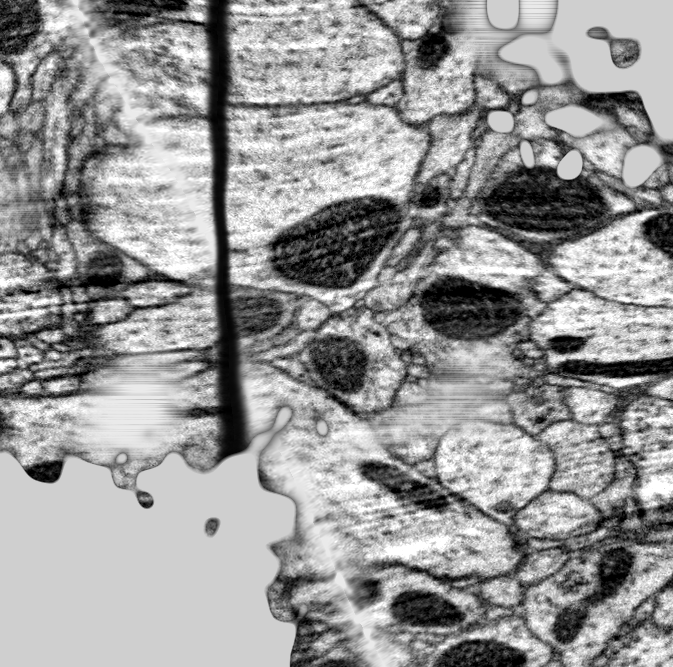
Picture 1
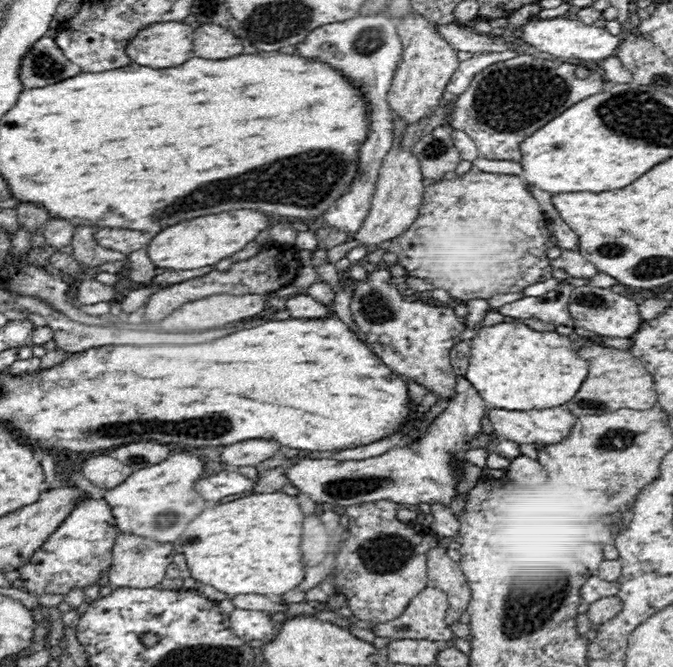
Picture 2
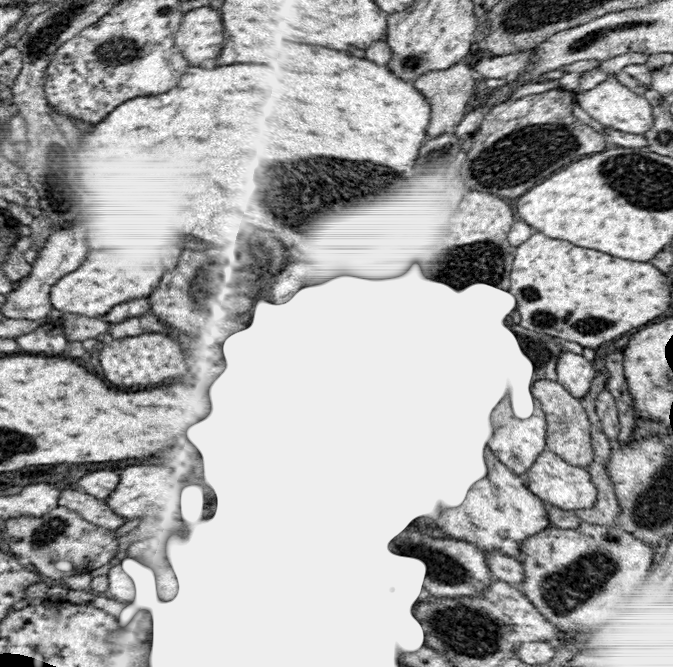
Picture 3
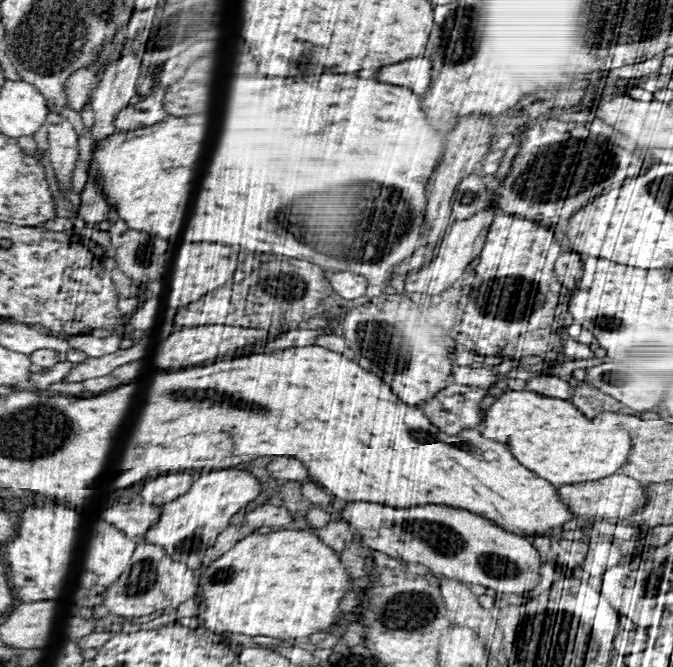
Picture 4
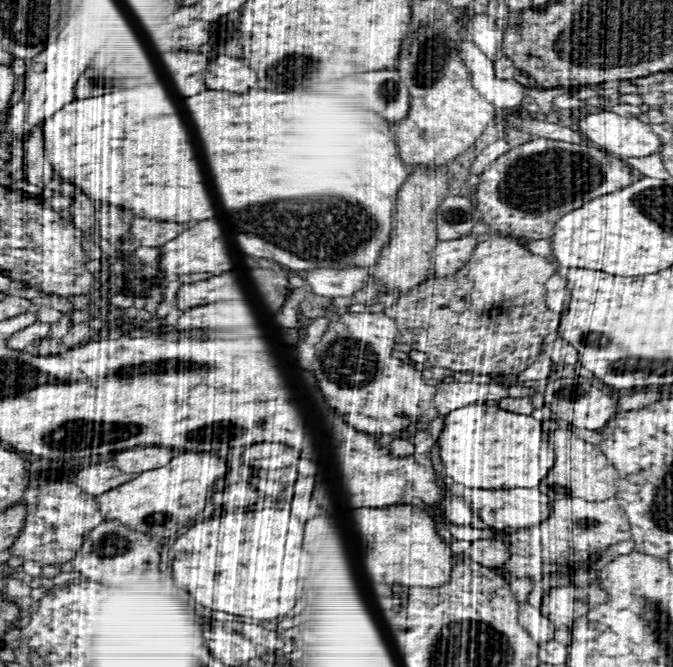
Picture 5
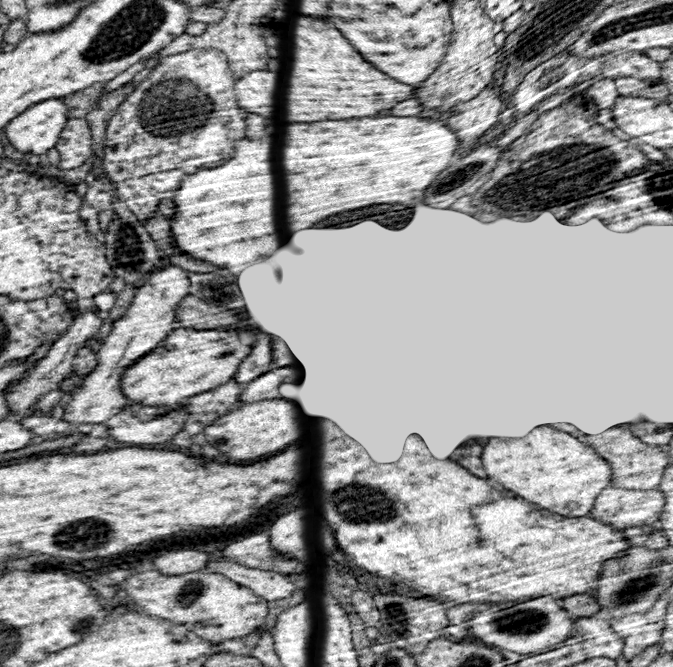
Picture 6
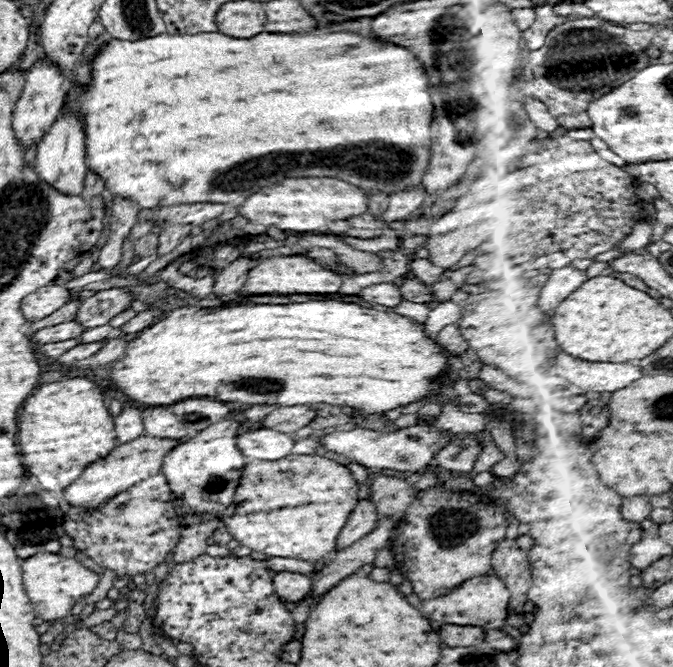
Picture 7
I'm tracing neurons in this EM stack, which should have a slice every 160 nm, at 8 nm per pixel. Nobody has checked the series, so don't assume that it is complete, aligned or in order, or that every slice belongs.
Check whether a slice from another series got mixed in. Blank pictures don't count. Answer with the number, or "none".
none

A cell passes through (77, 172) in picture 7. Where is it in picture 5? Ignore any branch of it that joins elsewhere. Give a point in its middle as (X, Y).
(49, 78)

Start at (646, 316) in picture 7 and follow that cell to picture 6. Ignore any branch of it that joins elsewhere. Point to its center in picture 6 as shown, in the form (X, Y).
(554, 469)

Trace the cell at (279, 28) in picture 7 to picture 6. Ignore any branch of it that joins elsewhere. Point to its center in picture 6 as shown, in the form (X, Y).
(259, 94)

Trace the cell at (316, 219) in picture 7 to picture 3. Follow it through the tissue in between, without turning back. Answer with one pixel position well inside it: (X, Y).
(106, 278)

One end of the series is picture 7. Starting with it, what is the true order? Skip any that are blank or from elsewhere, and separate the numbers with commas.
7, 2, 5, 4, 1, 3, 6

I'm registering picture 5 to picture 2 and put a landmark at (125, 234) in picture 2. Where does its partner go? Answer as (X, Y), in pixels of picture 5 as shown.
(155, 230)

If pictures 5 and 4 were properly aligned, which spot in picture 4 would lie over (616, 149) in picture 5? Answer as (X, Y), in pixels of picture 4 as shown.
(630, 131)

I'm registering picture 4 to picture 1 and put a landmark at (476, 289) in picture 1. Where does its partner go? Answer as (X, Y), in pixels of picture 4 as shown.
(511, 278)

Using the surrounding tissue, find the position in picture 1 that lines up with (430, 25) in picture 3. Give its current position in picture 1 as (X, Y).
(445, 55)

